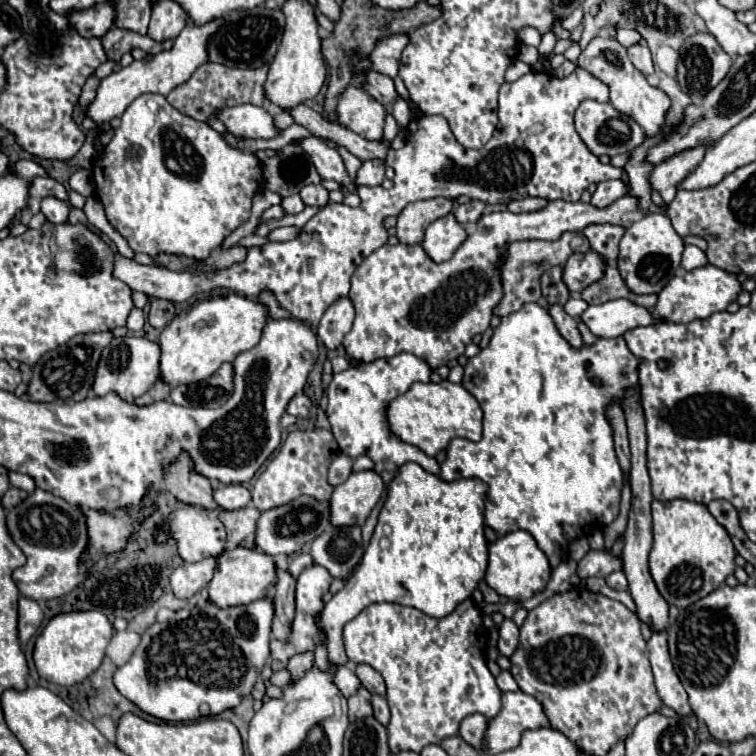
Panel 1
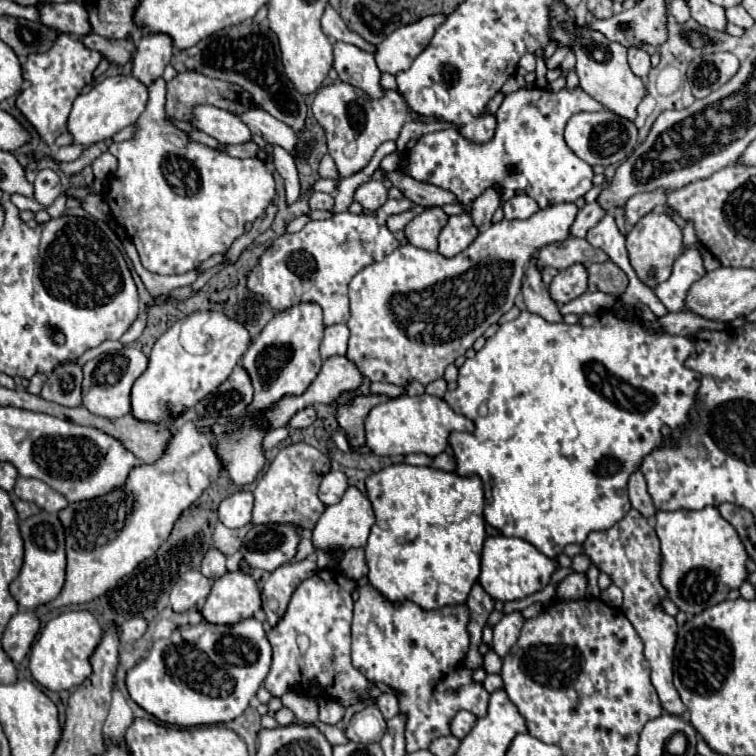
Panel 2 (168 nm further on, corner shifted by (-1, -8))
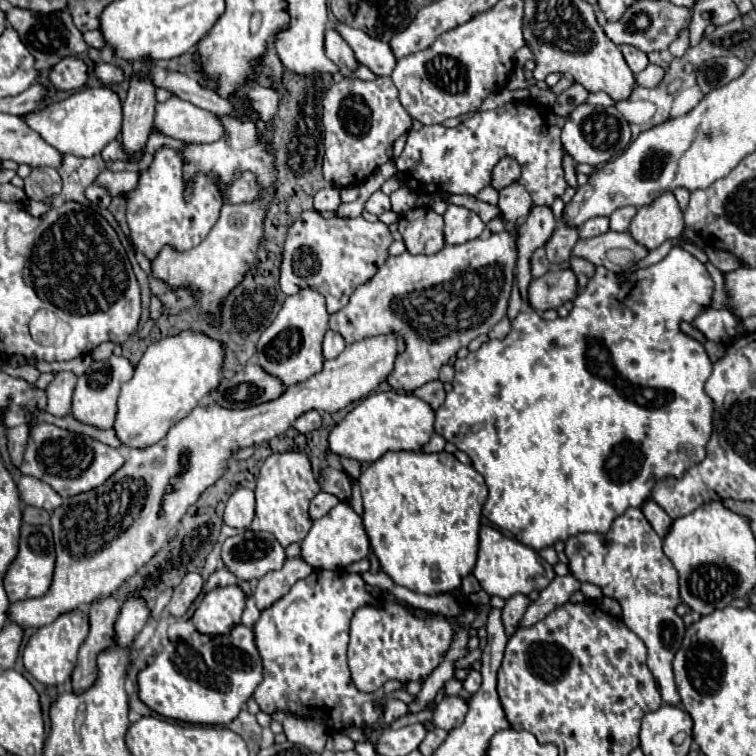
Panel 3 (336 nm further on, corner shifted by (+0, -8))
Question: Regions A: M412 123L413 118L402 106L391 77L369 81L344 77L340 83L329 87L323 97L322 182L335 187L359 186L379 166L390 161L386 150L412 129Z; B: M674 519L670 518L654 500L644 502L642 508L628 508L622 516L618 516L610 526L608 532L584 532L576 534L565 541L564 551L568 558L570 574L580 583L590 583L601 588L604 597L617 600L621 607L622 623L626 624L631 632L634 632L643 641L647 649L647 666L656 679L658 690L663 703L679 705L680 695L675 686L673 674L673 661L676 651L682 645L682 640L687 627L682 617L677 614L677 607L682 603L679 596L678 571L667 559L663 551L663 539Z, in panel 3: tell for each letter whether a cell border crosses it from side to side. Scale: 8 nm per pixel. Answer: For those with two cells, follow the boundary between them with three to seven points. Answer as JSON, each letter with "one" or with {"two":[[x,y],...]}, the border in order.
{"A":"one","B":{"two":[[641,508],[651,527],[662,539]]}}

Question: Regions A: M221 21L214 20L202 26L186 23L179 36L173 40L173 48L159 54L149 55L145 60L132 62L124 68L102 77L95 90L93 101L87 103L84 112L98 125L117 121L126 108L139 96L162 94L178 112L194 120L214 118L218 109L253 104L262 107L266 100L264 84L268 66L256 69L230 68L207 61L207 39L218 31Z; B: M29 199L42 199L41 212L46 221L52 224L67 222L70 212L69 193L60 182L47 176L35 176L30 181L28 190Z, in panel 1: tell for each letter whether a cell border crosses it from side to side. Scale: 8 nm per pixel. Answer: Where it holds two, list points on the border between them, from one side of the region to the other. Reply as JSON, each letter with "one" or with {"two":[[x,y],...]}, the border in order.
{"A":{"two":[[206,61],[187,79],[176,85],[164,96]]},"B":{"two":[[40,198],[46,195],[53,195],[68,203]]}}

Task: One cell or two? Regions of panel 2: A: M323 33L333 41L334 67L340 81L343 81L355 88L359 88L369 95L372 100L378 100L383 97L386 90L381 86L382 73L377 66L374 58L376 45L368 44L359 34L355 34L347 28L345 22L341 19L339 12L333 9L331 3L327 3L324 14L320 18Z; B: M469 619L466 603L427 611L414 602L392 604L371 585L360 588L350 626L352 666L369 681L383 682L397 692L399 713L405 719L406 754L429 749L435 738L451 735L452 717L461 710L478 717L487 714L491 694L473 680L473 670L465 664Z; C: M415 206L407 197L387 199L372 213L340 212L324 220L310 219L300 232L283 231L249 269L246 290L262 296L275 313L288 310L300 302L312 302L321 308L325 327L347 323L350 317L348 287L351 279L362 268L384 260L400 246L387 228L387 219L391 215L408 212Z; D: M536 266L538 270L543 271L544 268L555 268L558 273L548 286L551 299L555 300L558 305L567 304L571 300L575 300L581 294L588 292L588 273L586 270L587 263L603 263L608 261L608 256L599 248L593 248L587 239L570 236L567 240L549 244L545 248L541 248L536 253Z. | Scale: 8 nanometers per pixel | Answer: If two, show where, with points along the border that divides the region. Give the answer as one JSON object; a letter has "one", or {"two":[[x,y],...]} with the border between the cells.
{"A":{"two":[[333,41],[347,41],[373,53]]},"B":"one","C":"one","D":{"two":[[585,265],[576,262],[558,271]]}}

